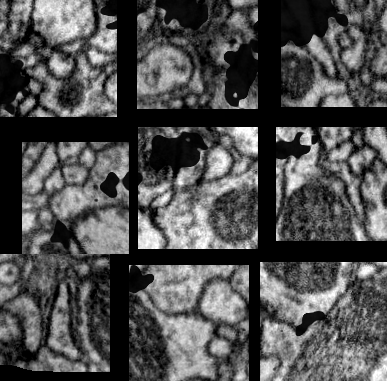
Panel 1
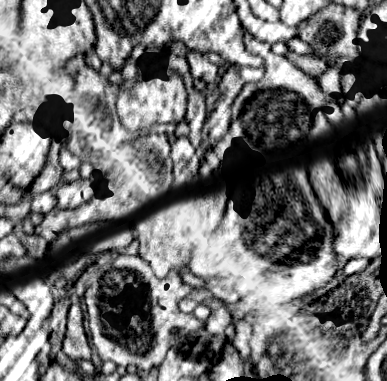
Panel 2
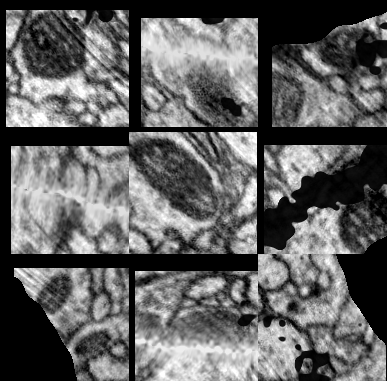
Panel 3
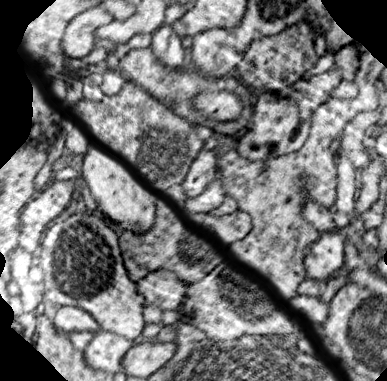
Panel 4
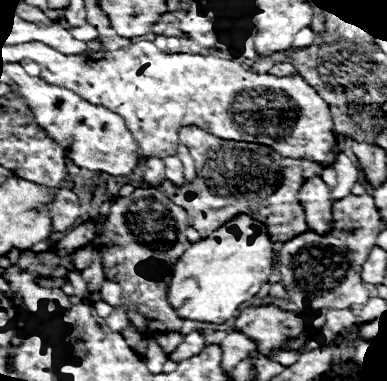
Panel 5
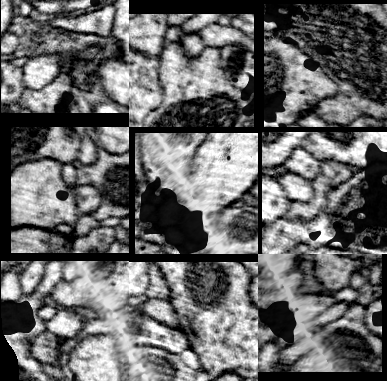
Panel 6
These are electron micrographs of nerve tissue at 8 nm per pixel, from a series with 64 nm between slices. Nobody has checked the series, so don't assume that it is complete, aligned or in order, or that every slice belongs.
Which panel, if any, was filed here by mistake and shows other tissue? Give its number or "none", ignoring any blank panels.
none

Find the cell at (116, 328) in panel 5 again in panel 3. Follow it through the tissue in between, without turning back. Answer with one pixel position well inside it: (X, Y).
(208, 285)

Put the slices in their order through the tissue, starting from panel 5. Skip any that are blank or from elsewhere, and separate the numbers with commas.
5, 4, 1, 6, 2, 3

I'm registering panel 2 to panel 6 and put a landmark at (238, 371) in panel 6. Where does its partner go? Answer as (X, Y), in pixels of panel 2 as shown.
(146, 241)

